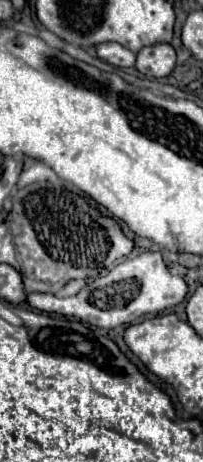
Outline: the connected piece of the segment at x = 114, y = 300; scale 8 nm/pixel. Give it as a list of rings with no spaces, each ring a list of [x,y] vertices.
[[[145,251],[133,259],[119,263],[105,277],[87,283],[75,297],[55,297],[47,293],[27,295],[27,303],[39,311],[61,313],[65,317],[77,317],[89,325],[113,329],[117,325],[137,323],[143,315],[157,315],[167,307],[173,307],[185,299],[187,287],[181,277],[173,277],[159,251]]]

